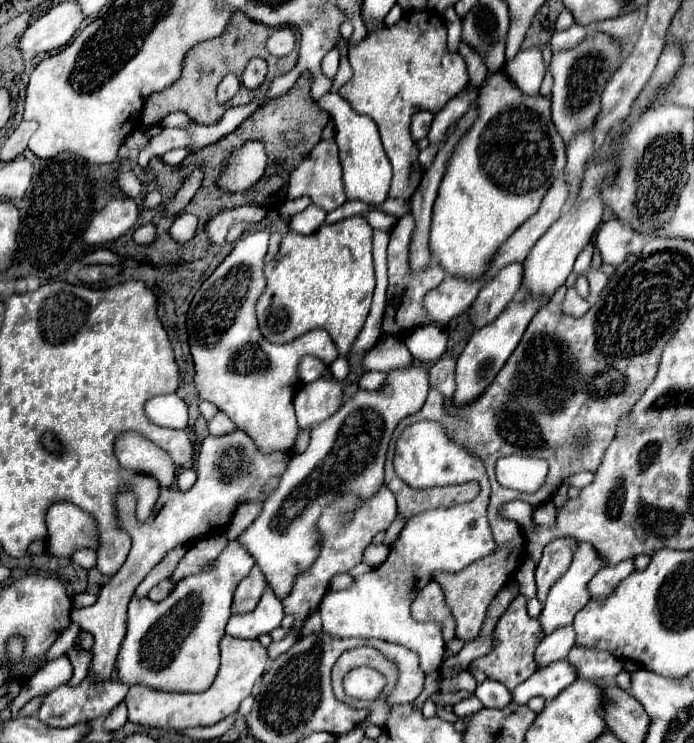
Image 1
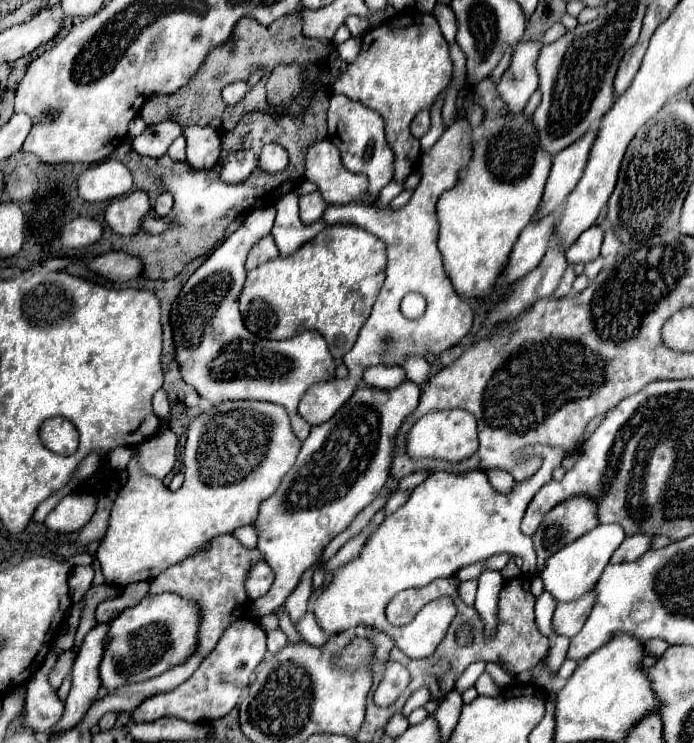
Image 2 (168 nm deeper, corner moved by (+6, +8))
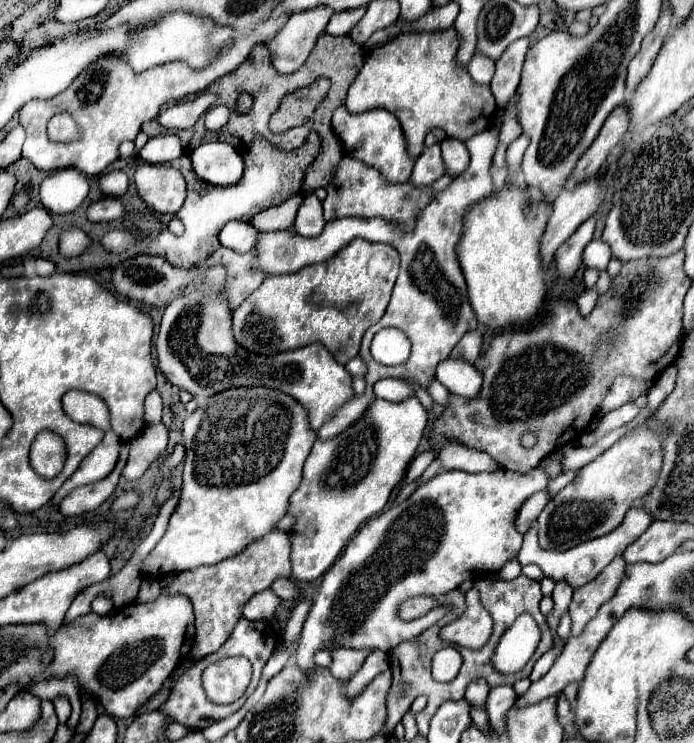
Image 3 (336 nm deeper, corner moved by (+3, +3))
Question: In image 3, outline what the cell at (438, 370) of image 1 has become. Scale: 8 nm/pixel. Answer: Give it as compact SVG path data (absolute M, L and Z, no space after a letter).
M477 327L467 335L463 335L463 339L455 345L451 357L467 357L467 361L475 361L481 355L481 347L483 347L483 331L481 327Z

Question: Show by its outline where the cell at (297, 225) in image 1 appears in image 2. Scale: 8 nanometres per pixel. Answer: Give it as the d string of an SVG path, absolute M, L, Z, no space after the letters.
M320 192L306 194L300 198L300 220L304 224L312 224L326 212L326 208L328 208L328 204L320 196Z

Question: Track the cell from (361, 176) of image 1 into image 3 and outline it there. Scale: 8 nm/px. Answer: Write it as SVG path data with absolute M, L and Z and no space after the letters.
M339 107L333 113L333 131L341 139L347 155L379 169L383 175L387 175L387 181L403 183L411 177L415 159L409 157L409 153L407 153L407 143L405 143L401 123L393 113L389 113L385 109L373 109L373 111L367 111L361 115L351 115L345 111L345 107Z

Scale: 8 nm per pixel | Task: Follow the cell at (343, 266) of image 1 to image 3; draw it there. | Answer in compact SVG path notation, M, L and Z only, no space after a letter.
M355 239L335 259L307 265L297 273L267 277L233 313L233 337L237 345L257 355L275 355L321 343L345 365L359 353L365 331L383 317L397 269L399 255L395 249Z

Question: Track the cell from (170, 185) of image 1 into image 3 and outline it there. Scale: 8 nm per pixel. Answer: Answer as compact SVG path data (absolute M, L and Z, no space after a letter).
M311 131L307 141L291 153L283 153L275 149L269 141L255 141L255 145L251 145L251 149L243 153L245 175L233 187L217 187L211 183L203 183L201 179L195 177L193 171L187 171L189 169L187 165L191 163L185 161L185 157L175 159L175 169L179 169L187 181L187 199L183 207L177 211L177 217L185 225L185 233L181 237L175 237L167 229L161 229L155 239L151 237L149 243L147 241L137 243L129 253L131 255L137 255L137 253L159 255L175 267L191 269L193 265L197 265L199 261L205 261L213 251L219 249L219 231L223 229L227 221L233 221L233 219L249 221L255 213L271 205L279 205L291 199L293 195L301 193L305 169L315 161L315 157L319 155L319 149L321 149L321 139L315 131Z

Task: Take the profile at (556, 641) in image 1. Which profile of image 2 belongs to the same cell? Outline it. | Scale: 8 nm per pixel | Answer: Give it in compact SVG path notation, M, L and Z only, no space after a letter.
M588 592L588 596L582 596L572 604L558 604L552 618L554 636L568 636L568 638L576 636L584 626L584 620L588 618L592 604L594 604L592 592Z

